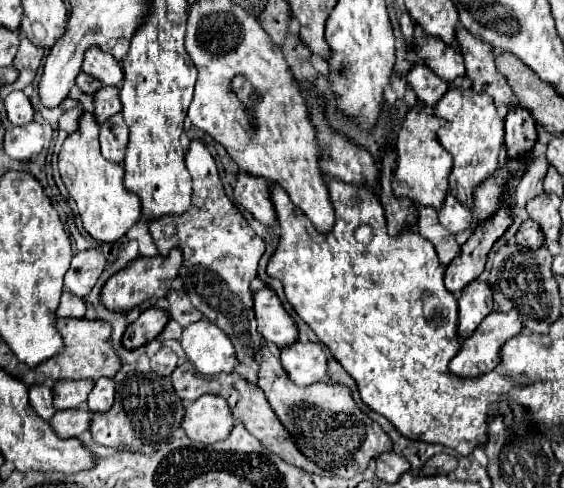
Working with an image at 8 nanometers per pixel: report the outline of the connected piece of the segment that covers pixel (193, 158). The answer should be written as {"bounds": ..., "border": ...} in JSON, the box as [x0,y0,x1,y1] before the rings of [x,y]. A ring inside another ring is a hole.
{"bounds":[149,142,265,366],"border":[[[191,142],[189,152],[185,156],[185,166],[193,178],[193,204],[189,210],[181,216],[163,216],[159,220],[153,220],[149,224],[149,232],[153,236],[153,242],[159,244],[159,252],[165,256],[173,248],[181,248],[183,252],[183,264],[179,268],[179,278],[185,282],[185,294],[189,296],[191,304],[211,322],[217,324],[219,330],[223,330],[237,352],[237,360],[241,366],[247,366],[251,360],[255,360],[257,346],[261,346],[263,338],[257,332],[257,322],[255,322],[255,312],[253,312],[253,294],[251,294],[251,280],[257,276],[257,264],[265,252],[265,242],[251,230],[243,214],[233,206],[233,202],[227,198],[213,156],[201,142]]]}

